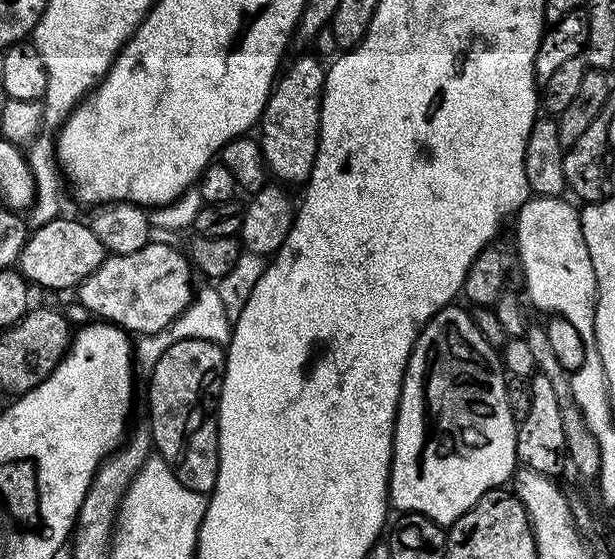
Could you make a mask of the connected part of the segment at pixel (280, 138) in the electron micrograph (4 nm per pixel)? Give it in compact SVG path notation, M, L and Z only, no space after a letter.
M314 54L303 55L292 63L287 75L285 71L278 76L271 95L267 98L261 126L258 128L260 131L257 140L262 147L266 170L276 180L287 185L306 184L317 157L323 86L327 80L324 64L318 62L320 60Z

